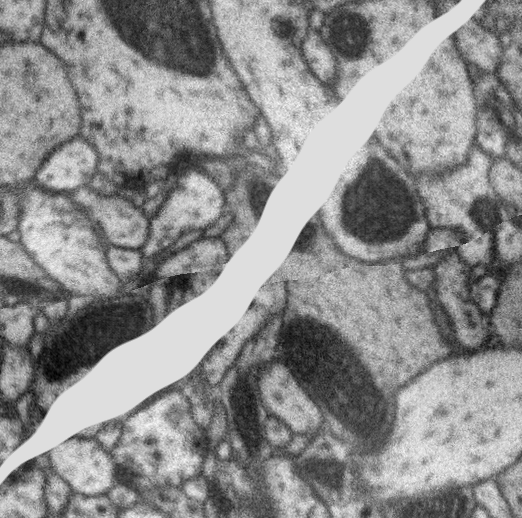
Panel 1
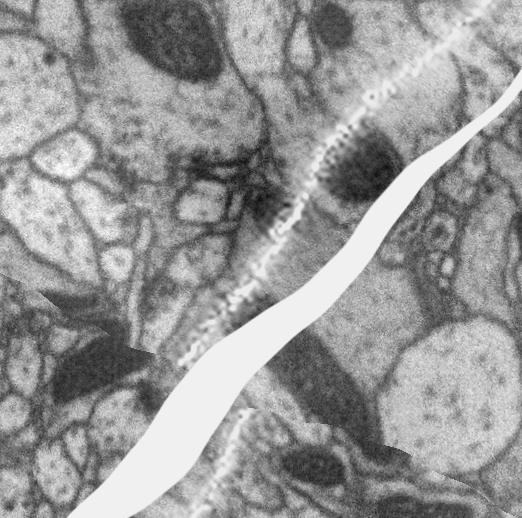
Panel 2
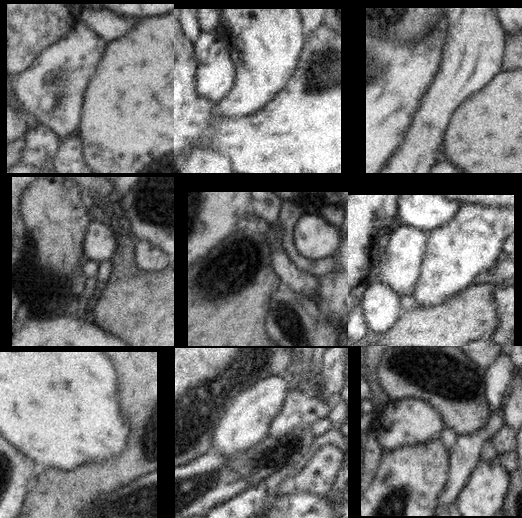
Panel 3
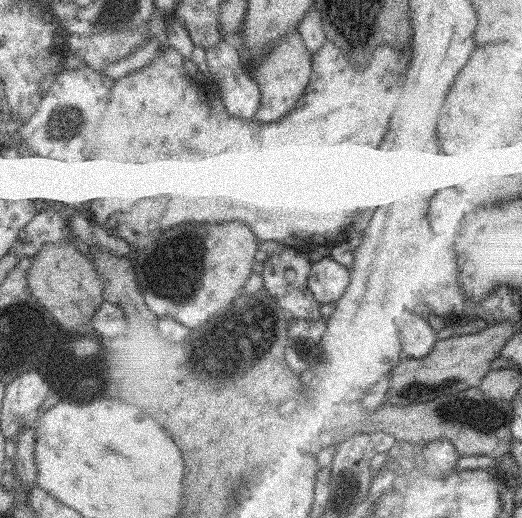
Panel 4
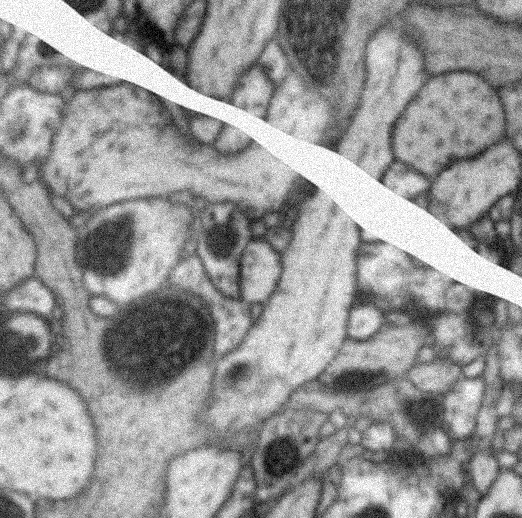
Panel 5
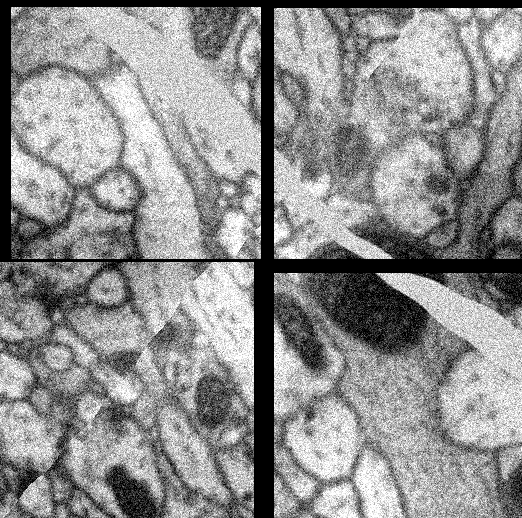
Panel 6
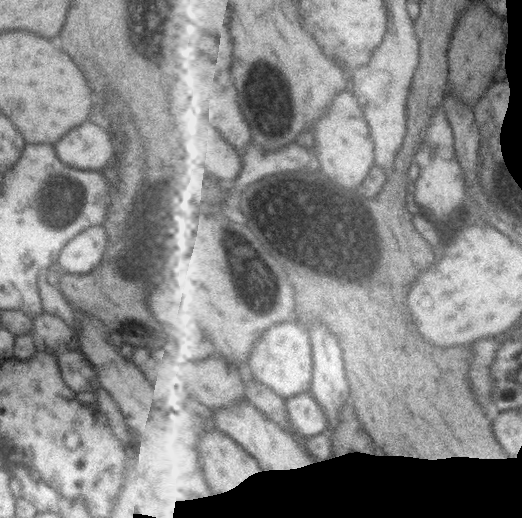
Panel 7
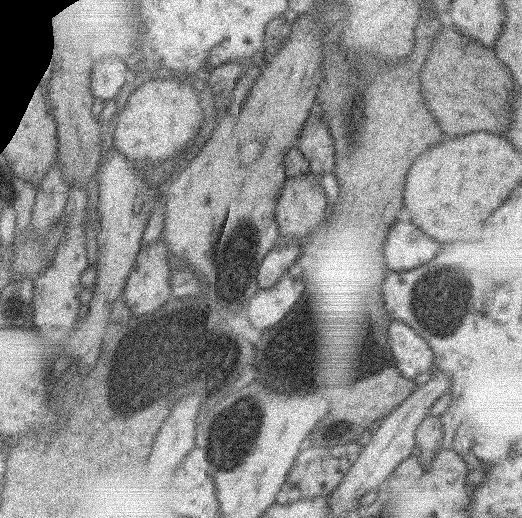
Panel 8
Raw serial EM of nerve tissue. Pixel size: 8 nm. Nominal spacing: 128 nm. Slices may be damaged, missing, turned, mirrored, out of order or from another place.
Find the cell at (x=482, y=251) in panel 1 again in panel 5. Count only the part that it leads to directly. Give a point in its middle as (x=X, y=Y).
(x=32, y=296)

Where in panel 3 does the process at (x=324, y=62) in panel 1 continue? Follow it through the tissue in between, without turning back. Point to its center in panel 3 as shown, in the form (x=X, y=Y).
(x=215, y=73)

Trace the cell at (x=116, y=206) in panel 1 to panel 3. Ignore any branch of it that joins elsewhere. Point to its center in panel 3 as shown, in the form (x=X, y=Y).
(x=400, y=265)

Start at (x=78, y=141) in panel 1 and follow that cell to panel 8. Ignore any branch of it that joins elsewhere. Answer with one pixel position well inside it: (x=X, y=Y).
(x=407, y=247)

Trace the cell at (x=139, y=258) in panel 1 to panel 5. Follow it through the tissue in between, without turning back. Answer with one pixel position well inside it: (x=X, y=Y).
(x=366, y=320)

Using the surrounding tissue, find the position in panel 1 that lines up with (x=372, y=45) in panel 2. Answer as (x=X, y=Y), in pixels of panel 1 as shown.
(x=381, y=53)

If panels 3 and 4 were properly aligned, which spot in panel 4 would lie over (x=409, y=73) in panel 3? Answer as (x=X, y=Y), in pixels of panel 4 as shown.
(x=394, y=61)

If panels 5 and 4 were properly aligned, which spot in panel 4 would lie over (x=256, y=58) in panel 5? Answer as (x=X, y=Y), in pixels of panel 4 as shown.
(x=293, y=51)

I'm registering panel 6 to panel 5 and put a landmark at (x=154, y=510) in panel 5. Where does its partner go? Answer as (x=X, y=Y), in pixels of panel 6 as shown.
(x=357, y=456)

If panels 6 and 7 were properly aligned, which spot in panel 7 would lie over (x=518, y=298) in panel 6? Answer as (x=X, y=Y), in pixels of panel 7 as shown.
(x=442, y=233)

